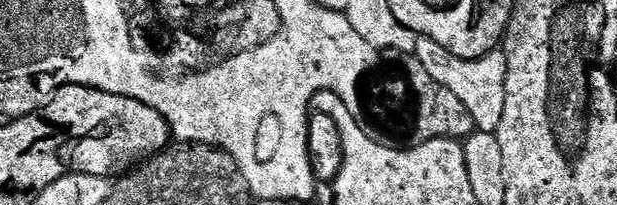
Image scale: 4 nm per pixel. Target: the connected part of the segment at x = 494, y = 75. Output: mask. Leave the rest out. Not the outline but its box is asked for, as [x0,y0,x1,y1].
[415,36,506,133]

